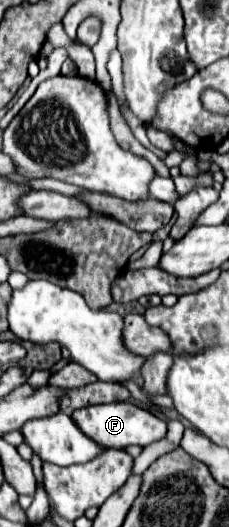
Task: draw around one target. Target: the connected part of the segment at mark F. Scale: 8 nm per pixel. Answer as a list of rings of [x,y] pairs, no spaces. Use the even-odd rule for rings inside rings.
[[[130,402],[86,406],[86,408],[80,408],[78,412],[74,412],[72,420],[78,424],[78,428],[82,428],[84,434],[88,434],[92,440],[102,444],[104,448],[126,448],[130,444],[138,444],[144,448],[148,444],[162,440],[168,430],[168,426],[162,418],[158,418],[158,416],[150,414],[148,410],[144,410],[136,404],[130,404]]]

